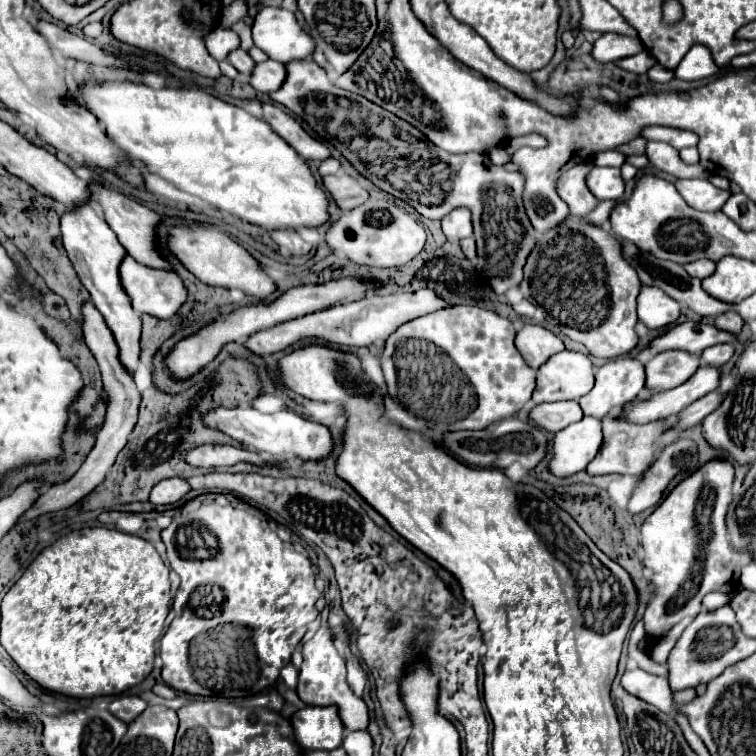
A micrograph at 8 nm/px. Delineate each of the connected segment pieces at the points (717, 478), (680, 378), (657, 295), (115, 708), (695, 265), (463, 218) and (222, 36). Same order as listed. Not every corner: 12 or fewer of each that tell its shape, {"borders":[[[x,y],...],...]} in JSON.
{"borders":[[[712,460],[642,526],[648,636],[738,588],[724,518],[734,466]],[[666,350],[646,364],[646,388],[664,392],[686,382],[700,358]],[[642,286],[638,318],[660,330],[680,316],[680,304],[660,288]],[[132,694],[118,696],[108,710],[122,722],[132,722],[146,702]],[[688,262],[690,276],[702,280],[714,274],[716,262]],[[458,208],[442,218],[448,240],[472,236],[470,212]],[[222,26],[204,36],[208,52],[226,60],[238,48],[238,36]]]}

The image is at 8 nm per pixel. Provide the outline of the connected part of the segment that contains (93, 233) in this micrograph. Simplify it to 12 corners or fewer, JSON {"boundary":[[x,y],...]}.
{"boundary":[[90,202],[60,218],[84,288],[134,374],[142,320],[120,286],[126,250]]}

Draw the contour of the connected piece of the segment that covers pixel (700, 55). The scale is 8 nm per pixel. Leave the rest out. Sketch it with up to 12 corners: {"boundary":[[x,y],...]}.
{"boundary":[[696,44],[674,70],[680,80],[718,72],[706,46]]}

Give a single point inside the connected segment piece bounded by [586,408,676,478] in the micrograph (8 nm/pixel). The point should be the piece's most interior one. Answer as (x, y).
(628, 448)

